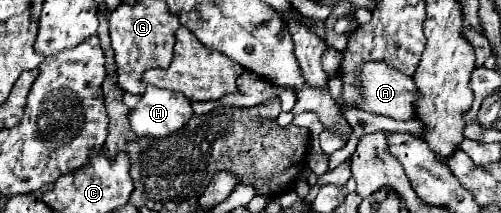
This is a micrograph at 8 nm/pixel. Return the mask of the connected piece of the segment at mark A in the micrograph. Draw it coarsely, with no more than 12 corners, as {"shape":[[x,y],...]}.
{"shape":[[366,62],[356,108],[414,118],[418,90],[386,62]]}

